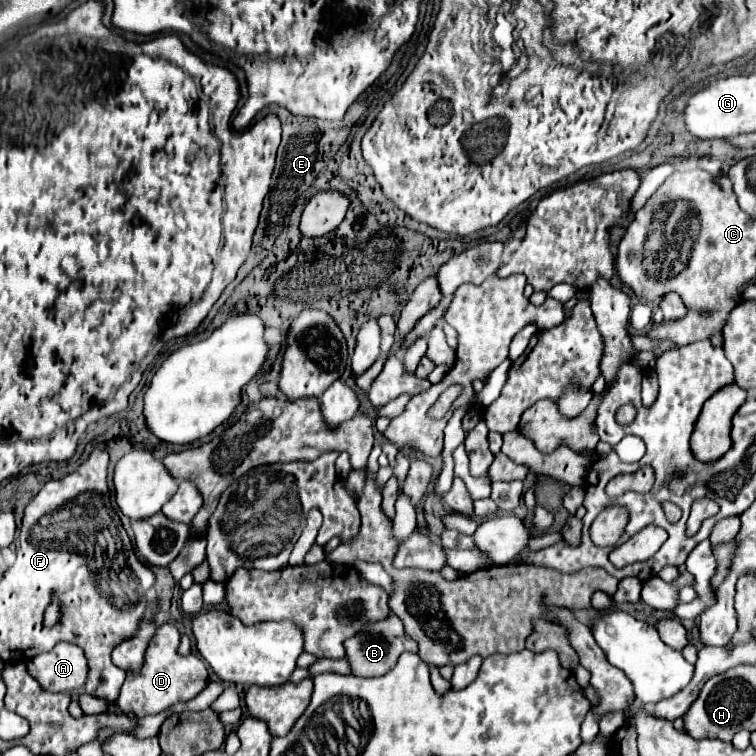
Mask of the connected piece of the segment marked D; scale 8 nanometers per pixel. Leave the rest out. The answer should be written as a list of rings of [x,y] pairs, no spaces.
[[[161,626],[157,634],[149,640],[149,646],[145,650],[145,662],[141,670],[129,670],[125,684],[121,686],[121,694],[117,698],[117,706],[125,712],[135,712],[139,718],[147,714],[159,714],[165,708],[173,706],[175,702],[187,702],[195,698],[205,686],[207,686],[207,666],[201,658],[195,654],[181,658],[177,656],[179,646],[179,630],[175,626]]]

